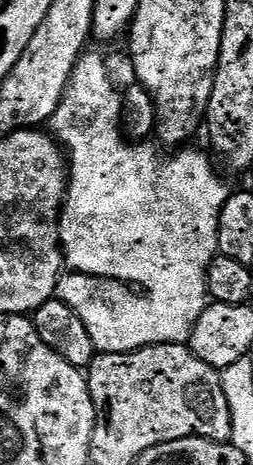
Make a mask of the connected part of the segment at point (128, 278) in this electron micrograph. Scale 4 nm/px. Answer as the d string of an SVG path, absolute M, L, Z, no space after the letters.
M179 150L177 153L171 154L168 158L168 166L165 169L158 170L158 188L162 190L162 195L130 195L130 203L138 203L139 207L114 207L114 195L110 195L110 199L106 199L106 195L102 195L102 199L98 199L98 203L94 203L94 207L90 207L90 215L86 215L86 211L82 211L82 215L78 215L78 207L68 207L64 203L60 207L60 215L62 220L59 221L58 227L56 226L56 235L60 240L60 246L64 256L64 263L67 263L72 270L78 271L75 275L62 275L58 280L58 286L56 288L57 298L61 299L63 303L74 308L74 312L80 317L80 321L84 321L84 329L88 329L88 337L92 337L92 345L95 352L105 353L111 355L112 353L128 353L129 351L139 351L142 347L148 347L151 343L186 343L188 336L194 326L194 322L202 316L203 311L208 306L208 292L206 290L206 271L210 268L211 261L214 260L214 256L218 250L218 218L220 217L220 209L226 204L226 196L228 194L228 188L222 184L220 176L214 172L214 167L209 158L202 153L184 153Z

